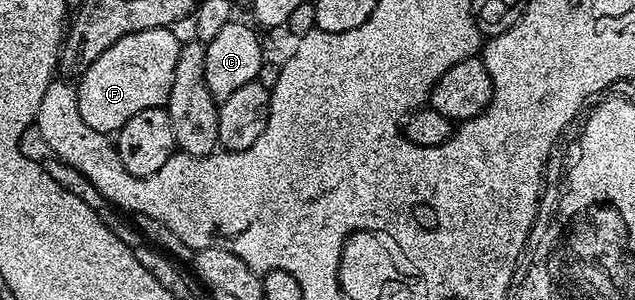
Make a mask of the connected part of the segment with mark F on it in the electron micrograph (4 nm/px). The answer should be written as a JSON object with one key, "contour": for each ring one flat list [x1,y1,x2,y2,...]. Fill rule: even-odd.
{"contour":[[154,27,137,33,129,33,118,39,93,65,89,65,78,76,75,92,77,93,77,109,81,109,81,117,89,129,97,129,102,135,110,136,118,133,136,113,141,109,153,109,154,107,166,108,169,101,169,89,173,89,173,73,179,60,180,44,171,43,172,32,166,27]]}

